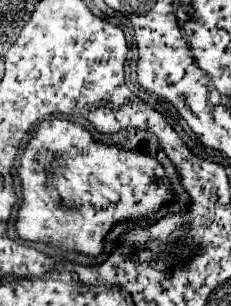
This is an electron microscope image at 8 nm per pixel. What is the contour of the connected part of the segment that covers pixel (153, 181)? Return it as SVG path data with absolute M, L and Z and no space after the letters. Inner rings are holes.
M64 118L44 120L38 126L20 160L18 176L22 180L24 194L16 220L18 234L26 240L46 240L54 246L78 250L88 256L98 256L102 252L104 236L108 234L112 224L130 218L146 218L172 198L164 168L152 156L140 152L126 152L116 146L104 146L100 142L94 142L92 134L84 126Z

